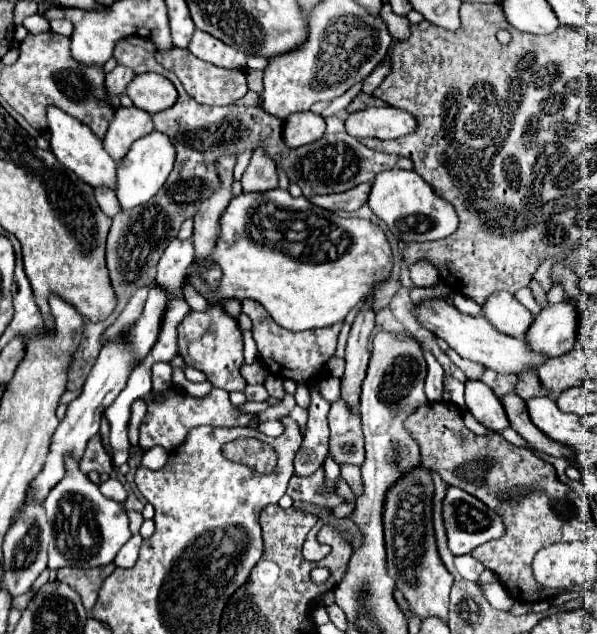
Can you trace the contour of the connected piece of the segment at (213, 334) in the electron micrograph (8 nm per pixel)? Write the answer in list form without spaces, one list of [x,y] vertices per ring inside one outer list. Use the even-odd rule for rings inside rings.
[[[209,302],[207,312],[189,312],[189,316],[177,326],[177,344],[179,344],[179,356],[189,364],[191,368],[197,368],[205,372],[207,380],[223,388],[227,392],[233,390],[245,390],[245,380],[239,374],[239,368],[243,364],[243,336],[237,326],[237,320],[225,314],[221,304]]]

